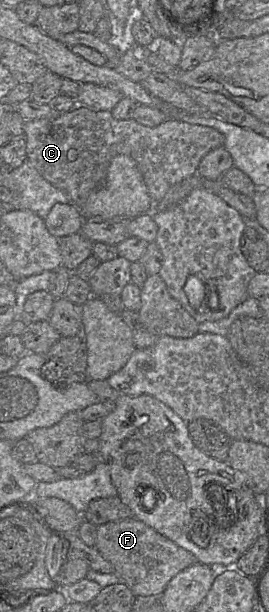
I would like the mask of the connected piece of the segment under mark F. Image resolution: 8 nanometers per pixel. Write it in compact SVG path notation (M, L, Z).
M136 518L110 521L97 526L96 549L109 561L115 574L135 596L159 596L169 581L196 562L195 556Z

